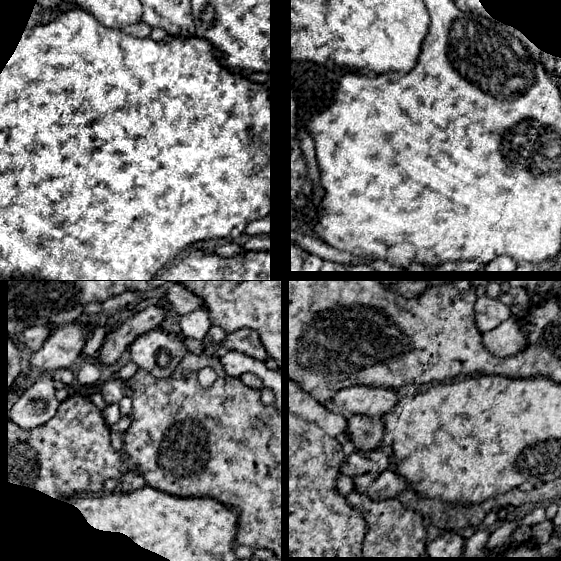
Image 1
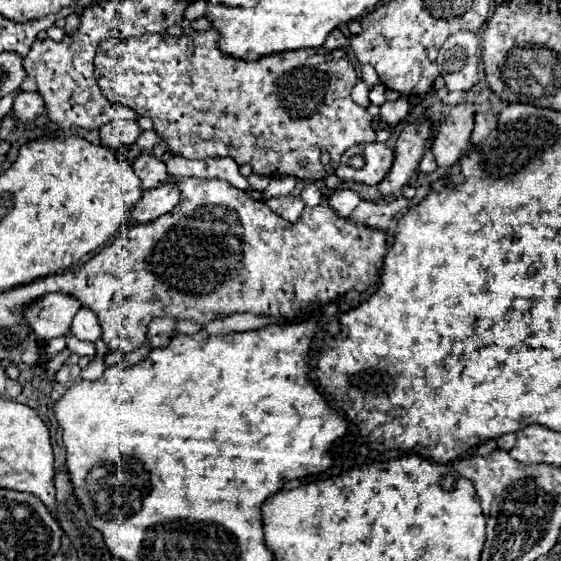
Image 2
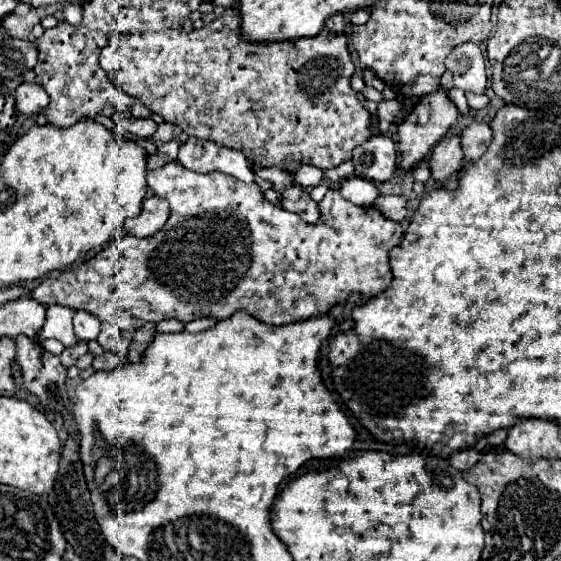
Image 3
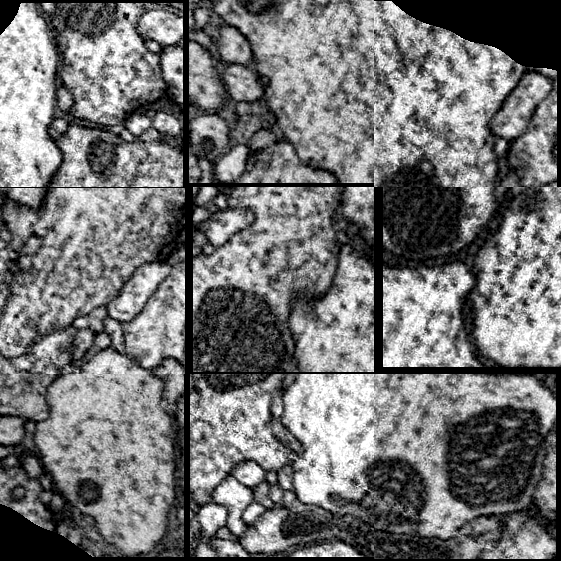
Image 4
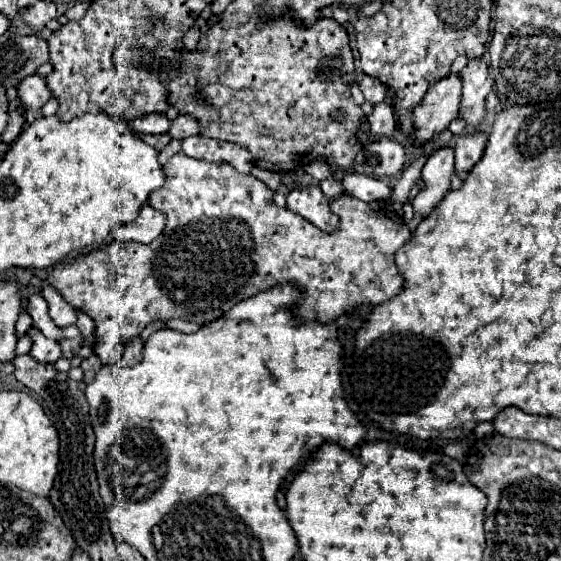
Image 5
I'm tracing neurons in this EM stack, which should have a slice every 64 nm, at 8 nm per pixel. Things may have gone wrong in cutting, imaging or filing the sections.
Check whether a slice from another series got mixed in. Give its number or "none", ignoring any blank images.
none

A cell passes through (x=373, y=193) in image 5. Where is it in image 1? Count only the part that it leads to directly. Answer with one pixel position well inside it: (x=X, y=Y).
(x=196, y=324)

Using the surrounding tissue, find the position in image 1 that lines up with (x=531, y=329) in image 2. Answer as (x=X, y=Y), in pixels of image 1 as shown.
(x=63, y=132)

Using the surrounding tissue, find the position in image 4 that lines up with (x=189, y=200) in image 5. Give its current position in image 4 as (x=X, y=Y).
(x=168, y=333)

